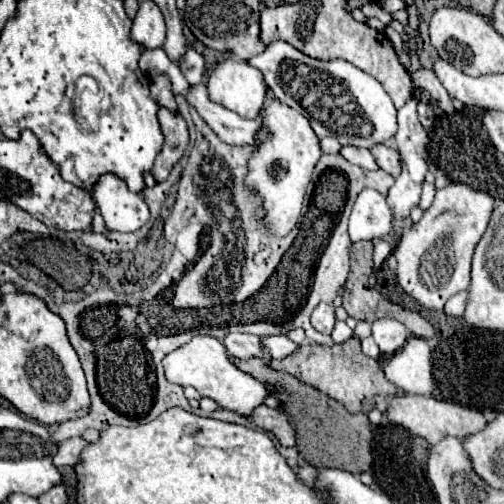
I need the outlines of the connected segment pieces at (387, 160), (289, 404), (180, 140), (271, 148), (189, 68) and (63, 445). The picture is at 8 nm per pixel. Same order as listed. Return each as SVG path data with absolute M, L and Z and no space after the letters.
M375 146L371 152L373 152L379 168L383 168L387 174L391 174L391 176L401 174L401 154L395 148Z
M231 356L231 362L239 370L243 370L243 372L251 374L253 378L257 378L259 382L263 382L281 400L281 406L277 410L281 414L285 414L287 420L291 422L291 426L295 428L297 450L299 450L299 456L307 464L311 464L315 468L341 468L351 474L367 472L371 468L373 432L371 432L369 418L365 414L347 412L339 402L331 400L327 394L315 390L313 386L299 382L291 374L269 368L261 358L241 360L241 358Z
M159 108L157 116L159 116L159 124L161 124L165 142L163 142L163 150L155 158L151 174L157 182L163 182L163 180L167 180L175 162L183 156L187 142L189 142L189 134L187 134L187 122L177 112Z
M269 100L261 110L261 130L257 132L255 152L249 158L245 174L245 188L249 194L261 198L265 210L263 228L271 236L287 236L302 214L303 201L315 162L323 154L319 138L309 126L307 118L297 110L291 110L279 100Z
M187 48L187 52L179 58L179 66L181 66L181 72L189 84L197 84L205 76L203 56L197 54L193 48Z
M69 438L57 444L57 454L53 456L55 466L75 466L81 450L87 446L83 438Z

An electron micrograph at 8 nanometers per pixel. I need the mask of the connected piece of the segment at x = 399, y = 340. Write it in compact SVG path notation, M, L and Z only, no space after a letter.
M381 318L381 320L375 320L373 322L373 338L379 346L379 350L387 356L395 354L403 342L409 338L409 332L407 328L399 322L399 320L393 320L393 318Z

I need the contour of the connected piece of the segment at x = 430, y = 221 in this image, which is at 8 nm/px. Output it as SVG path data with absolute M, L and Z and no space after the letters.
M449 184L437 190L423 218L403 232L393 254L397 256L397 282L425 308L443 310L445 302L471 284L471 258L491 218L493 198L465 184Z

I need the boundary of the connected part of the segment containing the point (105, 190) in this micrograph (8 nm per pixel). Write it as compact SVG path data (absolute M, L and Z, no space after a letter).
M113 172L101 174L91 190L95 208L101 212L107 230L135 232L149 220L149 208L141 194L131 192Z

